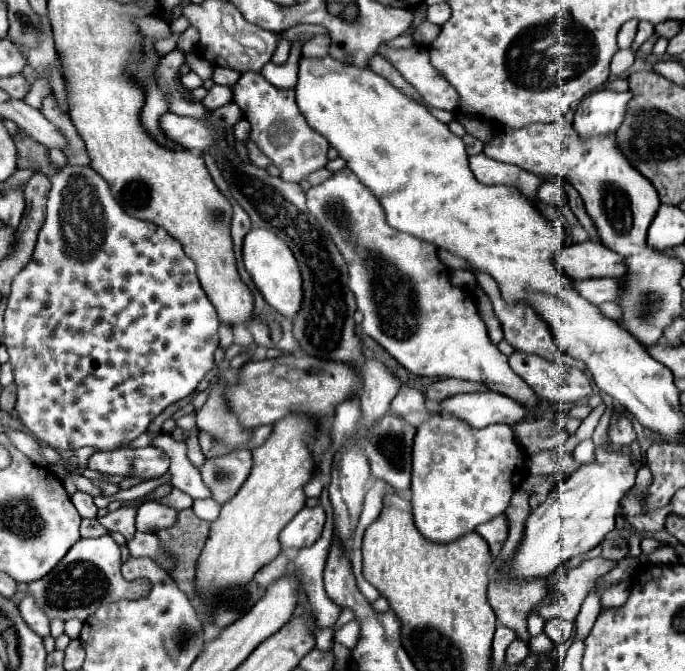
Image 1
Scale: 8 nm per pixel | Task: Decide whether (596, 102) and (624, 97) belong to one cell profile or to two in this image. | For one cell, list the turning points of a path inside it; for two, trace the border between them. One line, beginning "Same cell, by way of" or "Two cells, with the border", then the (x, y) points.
Same cell, by way of (610, 102)

